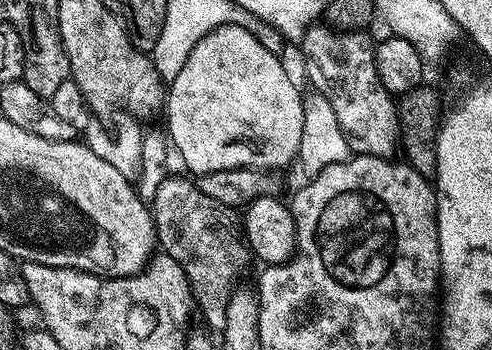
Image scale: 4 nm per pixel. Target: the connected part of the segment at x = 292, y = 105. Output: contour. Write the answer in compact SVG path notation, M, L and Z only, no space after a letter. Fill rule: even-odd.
M239 23L206 32L191 49L183 69L168 84L167 111L169 107L172 150L181 154L194 176L236 167L280 167L298 158L305 105L281 61Z

